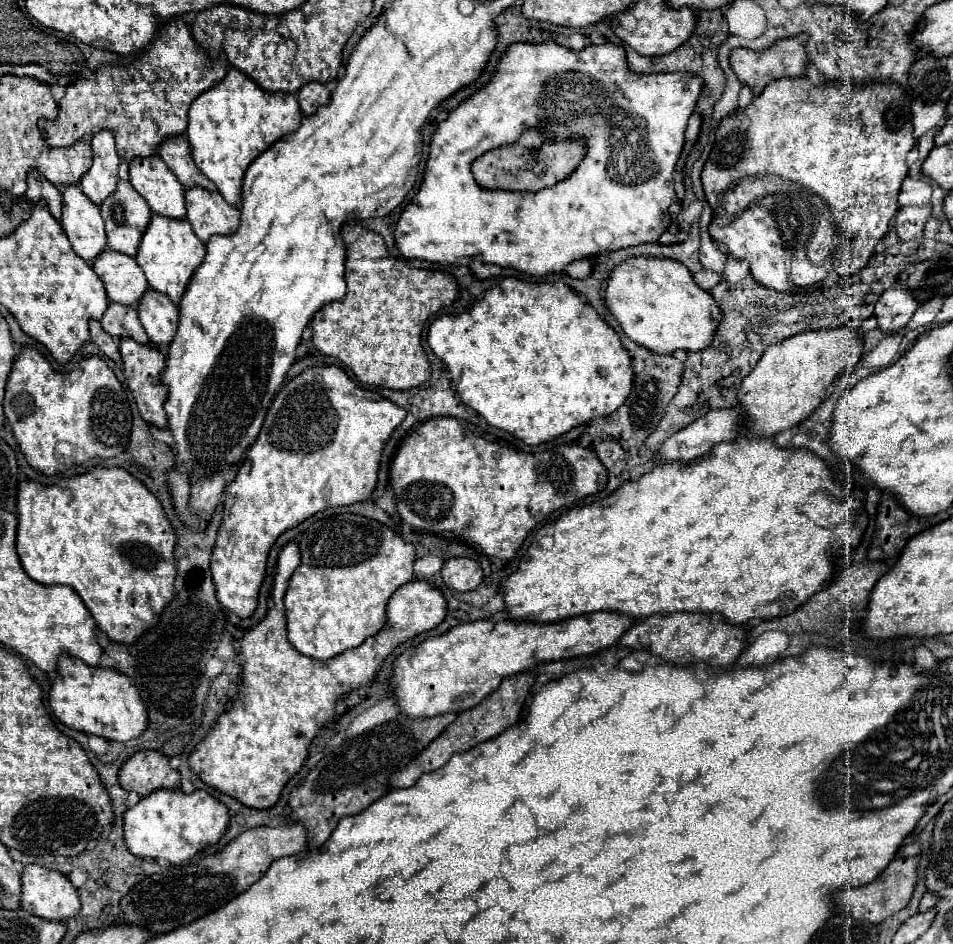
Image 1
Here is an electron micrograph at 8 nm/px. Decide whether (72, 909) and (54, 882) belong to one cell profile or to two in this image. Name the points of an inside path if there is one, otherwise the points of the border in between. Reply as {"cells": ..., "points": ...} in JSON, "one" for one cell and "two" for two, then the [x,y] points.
{"cells":"one","points":[[67,899]]}

